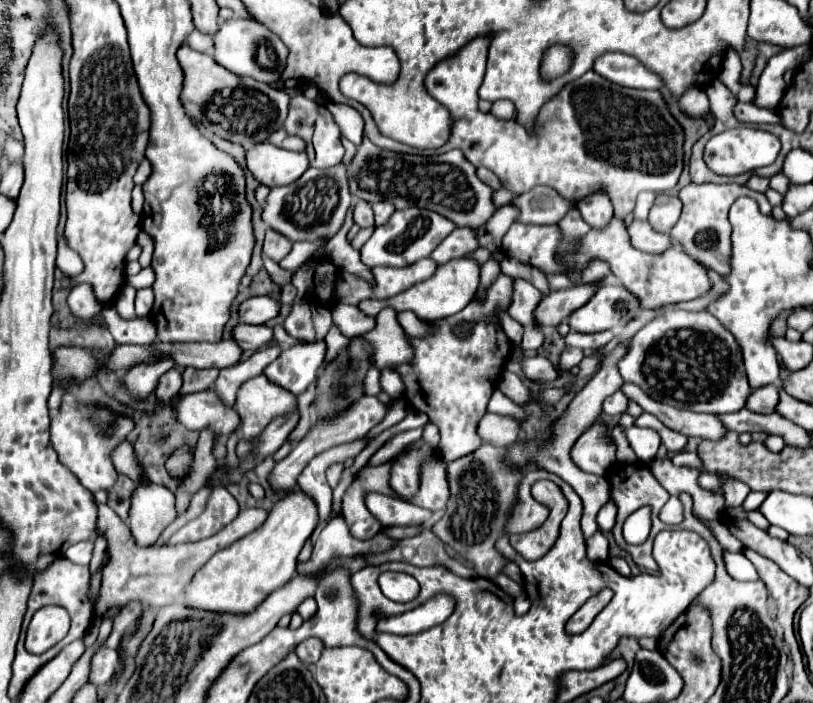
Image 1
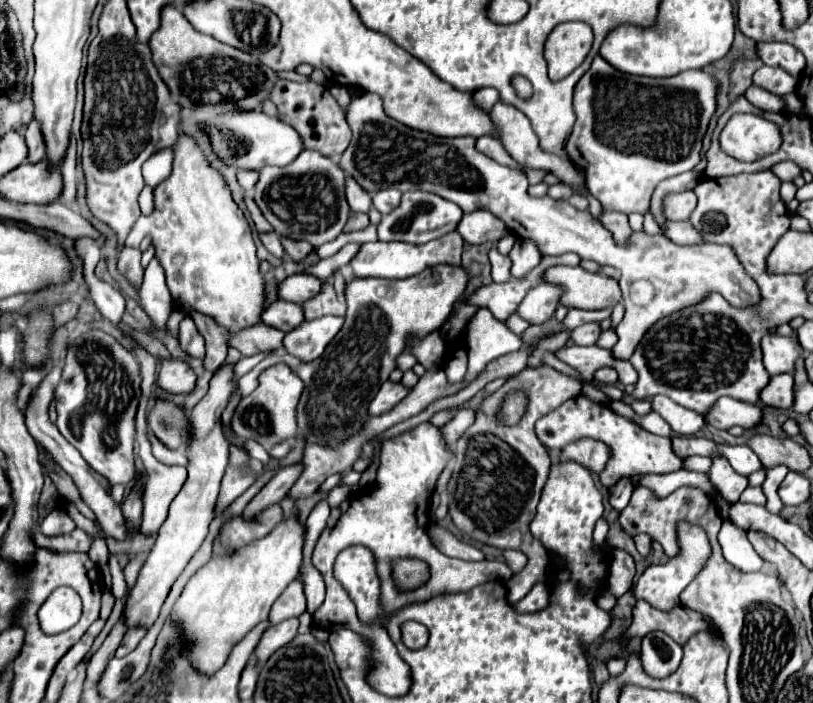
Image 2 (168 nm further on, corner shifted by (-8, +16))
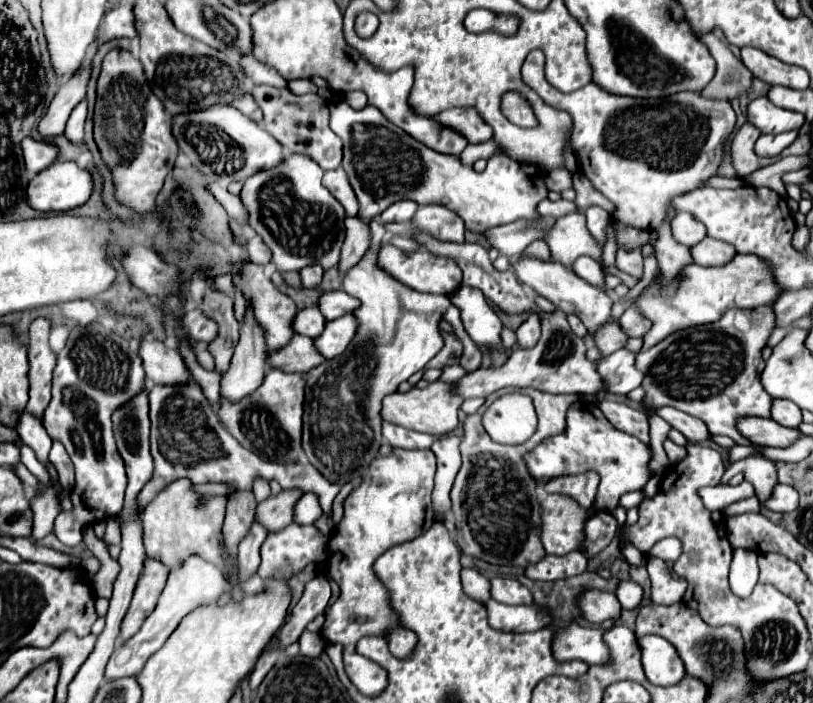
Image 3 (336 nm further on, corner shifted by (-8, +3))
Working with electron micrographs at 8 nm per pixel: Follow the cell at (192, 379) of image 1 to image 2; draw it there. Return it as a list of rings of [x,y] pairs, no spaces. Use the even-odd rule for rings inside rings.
[[[194,314],[194,322],[198,324],[198,332],[202,332],[202,338],[206,342],[206,358],[204,358],[204,368],[214,372],[226,358],[226,338],[228,330],[220,328],[212,318]]]

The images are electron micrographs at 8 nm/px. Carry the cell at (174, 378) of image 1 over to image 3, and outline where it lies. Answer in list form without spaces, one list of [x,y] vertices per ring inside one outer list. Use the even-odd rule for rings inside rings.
[[[188,309],[184,319],[182,319],[186,331],[188,331],[188,337],[192,339],[198,339],[198,341],[204,341],[204,343],[210,343],[210,339],[214,339],[218,335],[218,325],[214,319],[206,317],[202,313],[202,309]]]

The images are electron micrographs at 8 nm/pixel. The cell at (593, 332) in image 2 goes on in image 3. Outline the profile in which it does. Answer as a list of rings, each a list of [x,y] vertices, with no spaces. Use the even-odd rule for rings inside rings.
[[[614,319],[614,321],[606,323],[606,325],[596,333],[596,339],[594,339],[594,341],[596,341],[598,349],[602,351],[602,355],[606,357],[606,355],[610,355],[610,353],[622,349],[622,347],[626,345],[626,341],[628,341],[628,335],[626,335],[626,331],[620,327],[620,321]]]

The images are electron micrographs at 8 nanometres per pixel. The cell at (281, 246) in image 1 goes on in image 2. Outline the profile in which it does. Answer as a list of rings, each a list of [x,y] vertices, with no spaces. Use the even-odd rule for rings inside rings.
[[[282,236],[280,242],[282,242],[286,254],[288,254],[290,258],[294,258],[294,260],[302,260],[304,256],[310,254],[310,244],[306,244],[306,242],[302,242],[302,240],[286,240],[286,238]]]

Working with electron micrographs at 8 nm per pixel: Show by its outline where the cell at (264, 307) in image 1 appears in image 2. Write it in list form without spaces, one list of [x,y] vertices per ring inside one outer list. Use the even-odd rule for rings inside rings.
[[[294,274],[278,284],[278,298],[286,300],[286,302],[302,304],[320,290],[320,284],[322,284],[322,280],[318,280],[316,276]]]

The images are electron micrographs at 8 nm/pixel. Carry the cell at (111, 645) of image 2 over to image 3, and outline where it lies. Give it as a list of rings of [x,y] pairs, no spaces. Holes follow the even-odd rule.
[[[146,557],[144,571],[142,571],[140,581],[138,581],[136,591],[134,591],[132,605],[130,605],[124,621],[122,621],[122,627],[120,627],[120,637],[124,641],[128,637],[132,637],[142,627],[146,613],[150,613],[150,609],[154,609],[154,605],[158,603],[158,597],[166,585],[168,573],[170,573],[170,569],[164,567],[160,561]]]

